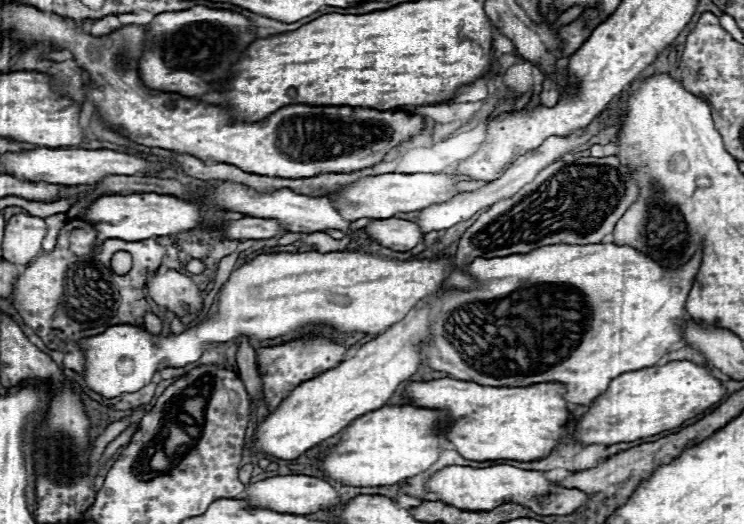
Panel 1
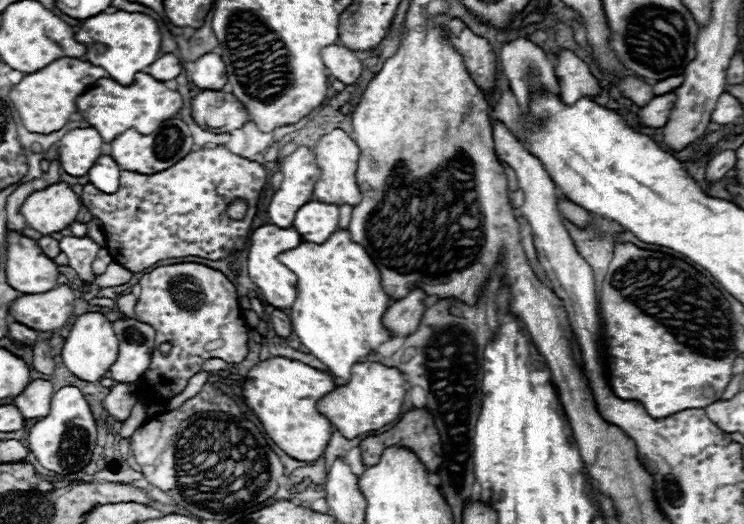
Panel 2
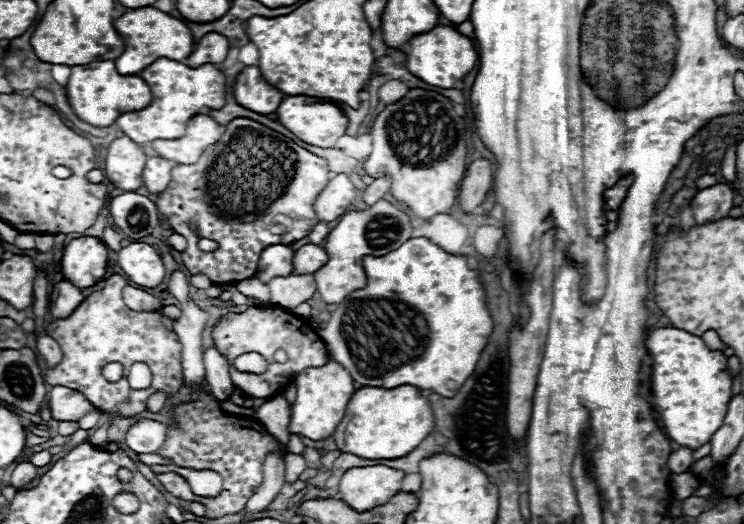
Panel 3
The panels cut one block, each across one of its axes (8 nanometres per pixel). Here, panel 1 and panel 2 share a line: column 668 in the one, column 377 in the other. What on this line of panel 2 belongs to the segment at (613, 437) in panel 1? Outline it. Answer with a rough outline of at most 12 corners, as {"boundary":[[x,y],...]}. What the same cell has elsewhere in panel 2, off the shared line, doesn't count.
{"boundary":[[356,362],[318,400],[344,438],[398,420],[404,374]]}

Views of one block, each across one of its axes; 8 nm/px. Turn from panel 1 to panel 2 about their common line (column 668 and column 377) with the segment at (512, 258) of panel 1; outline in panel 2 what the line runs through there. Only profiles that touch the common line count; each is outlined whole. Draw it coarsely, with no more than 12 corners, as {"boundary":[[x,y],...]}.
{"boundary":[[336,230],[278,260],[296,274],[300,342],[348,382],[390,340],[392,298]]}

